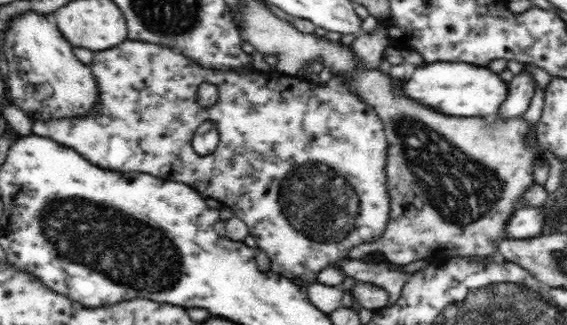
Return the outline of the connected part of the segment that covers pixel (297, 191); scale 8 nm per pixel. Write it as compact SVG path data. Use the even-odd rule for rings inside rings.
M381 23L376 30L366 33L358 33L357 38L350 44L351 64L347 68L337 68L324 79L324 83L312 82L309 78L288 76L285 74L266 75L265 72L253 70L250 72L235 70L212 70L204 69L202 66L189 61L188 57L178 51L168 47L156 47L154 43L136 43L126 39L124 43L107 49L106 51L95 52L92 58L92 71L96 71L95 79L98 80L100 91L100 103L94 113L80 117L65 117L52 121L33 121L32 133L40 137L50 138L66 147L74 149L80 155L90 160L91 163L98 164L104 168L112 168L122 171L136 171L149 173L158 178L176 180L178 183L186 183L195 188L202 198L212 198L219 202L227 215L235 216L244 221L249 230L249 235L256 240L257 247L264 251L270 258L270 268L276 273L283 273L288 279L296 281L296 277L303 281L306 288L308 283L316 282L316 275L321 270L326 269L335 262L340 262L345 255L356 246L362 246L368 242L375 242L383 237L387 230L388 219L391 218L392 197L388 192L388 179L386 174L388 142L385 132L385 124L375 110L374 104L362 100L362 92L358 90L358 79L362 73L375 70L384 59L384 50L389 45L390 29L385 23ZM202 83L212 83L218 89L218 99L212 106L199 105L196 101L196 90ZM206 120L216 124L220 134L217 148L206 155L200 157L192 145L193 134L201 123Z

